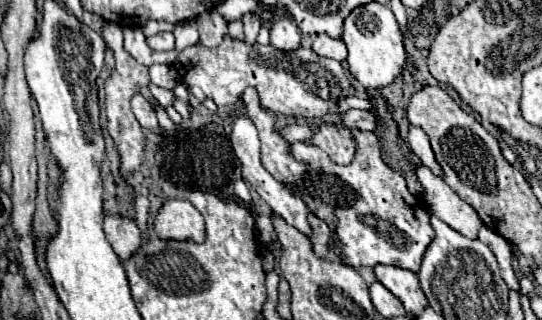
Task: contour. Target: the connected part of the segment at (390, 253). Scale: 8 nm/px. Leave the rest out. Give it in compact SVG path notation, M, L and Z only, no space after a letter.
M354 132L354 136L356 136L356 158L348 166L332 164L326 152L322 152L316 146L308 146L304 142L296 142L292 146L292 154L300 162L310 162L320 172L340 176L360 194L360 200L356 200L354 206L336 210L338 218L336 234L342 242L342 262L354 268L376 266L380 262L418 272L420 260L434 238L428 212L426 210L420 212L418 218L416 204L406 200L406 196L410 198L406 180L402 178L402 174L386 166L386 162L380 158L380 144L374 132Z

